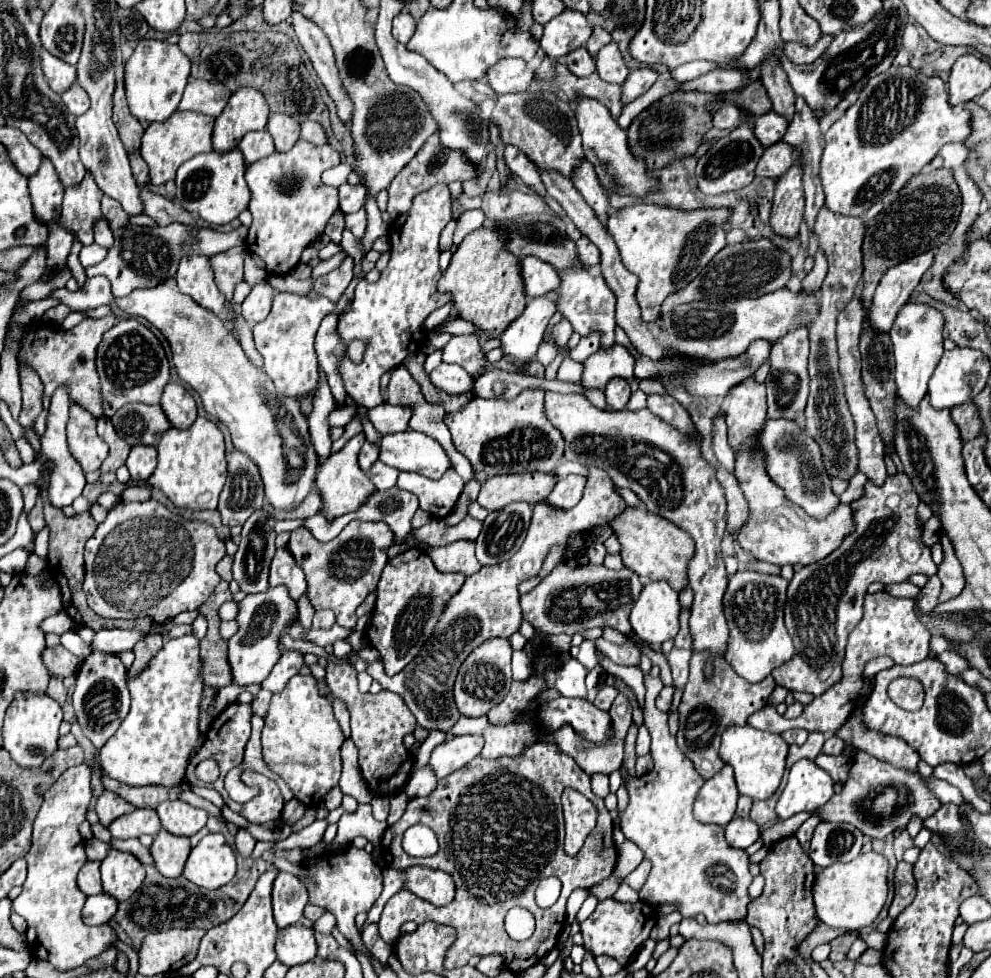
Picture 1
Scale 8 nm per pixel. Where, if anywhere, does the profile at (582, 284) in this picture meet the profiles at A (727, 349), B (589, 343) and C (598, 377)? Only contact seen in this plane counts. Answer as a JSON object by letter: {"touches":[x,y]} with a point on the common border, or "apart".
{"A":{"touches":[614,296]},"B":{"touches":[598,337]},"C":{"touches":[608,348]}}

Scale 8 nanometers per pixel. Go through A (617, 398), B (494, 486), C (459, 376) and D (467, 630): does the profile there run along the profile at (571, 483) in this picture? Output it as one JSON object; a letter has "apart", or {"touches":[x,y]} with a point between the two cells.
{"A":"apart","B":{"touches":[551,490]},"C":"apart","D":{"touches":[569,508]}}

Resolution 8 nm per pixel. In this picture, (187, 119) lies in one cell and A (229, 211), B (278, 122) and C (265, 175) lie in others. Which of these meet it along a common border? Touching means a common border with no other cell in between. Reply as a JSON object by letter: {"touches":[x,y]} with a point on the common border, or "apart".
{"A":{"touches":[190,158]},"B":"apart","C":"apart"}

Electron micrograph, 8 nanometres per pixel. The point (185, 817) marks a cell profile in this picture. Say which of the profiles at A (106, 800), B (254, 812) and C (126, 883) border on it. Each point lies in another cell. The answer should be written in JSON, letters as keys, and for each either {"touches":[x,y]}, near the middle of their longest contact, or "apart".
{"A":"apart","B":"apart","C":"apart"}

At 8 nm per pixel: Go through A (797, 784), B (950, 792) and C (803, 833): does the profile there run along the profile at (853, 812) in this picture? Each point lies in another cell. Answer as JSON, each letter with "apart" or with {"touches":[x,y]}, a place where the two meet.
{"A":{"touches":[824,803]},"B":{"touches":[932,791]},"C":{"touches":[818,816]}}

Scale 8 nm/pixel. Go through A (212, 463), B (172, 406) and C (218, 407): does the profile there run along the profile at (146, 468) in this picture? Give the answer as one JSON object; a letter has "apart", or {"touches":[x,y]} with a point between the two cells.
{"A":{"touches":[153,470]},"B":"apart","C":"apart"}

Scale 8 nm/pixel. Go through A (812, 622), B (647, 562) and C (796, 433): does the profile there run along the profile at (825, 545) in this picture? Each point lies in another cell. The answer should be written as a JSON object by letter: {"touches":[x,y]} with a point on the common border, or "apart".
{"A":{"touches":[842,541]},"B":"apart","C":{"touches":[783,488]}}

